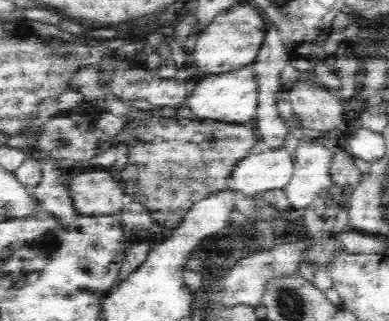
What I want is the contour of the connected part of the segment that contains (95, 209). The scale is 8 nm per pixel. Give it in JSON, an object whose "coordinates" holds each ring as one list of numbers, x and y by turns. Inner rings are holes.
{"coordinates":[[102,169,73,176,69,192,75,208,85,216,119,215,125,203,122,183]]}

